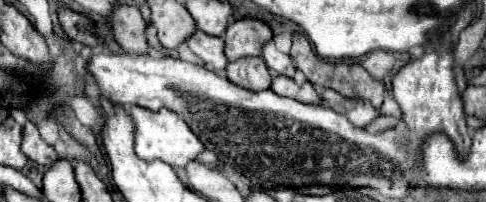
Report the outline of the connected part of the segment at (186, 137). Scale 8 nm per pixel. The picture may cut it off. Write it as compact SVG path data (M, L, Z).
M131 106L129 114L137 126L135 152L141 160L147 160L147 162L161 160L161 162L167 162L169 166L173 166L175 170L183 170L189 162L193 162L205 150L203 142L191 132L191 128L185 124L185 120L167 108L161 108L159 112L151 112L147 108Z

